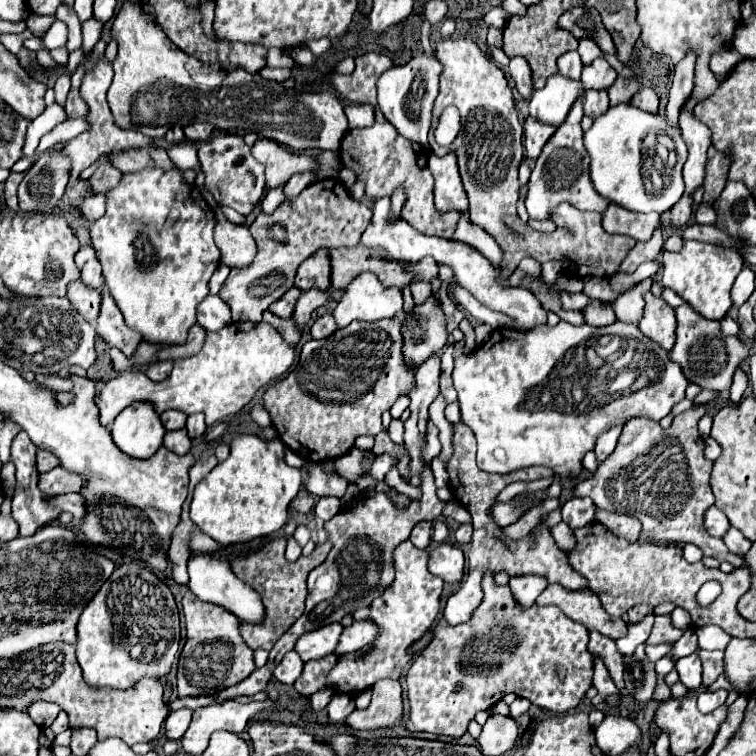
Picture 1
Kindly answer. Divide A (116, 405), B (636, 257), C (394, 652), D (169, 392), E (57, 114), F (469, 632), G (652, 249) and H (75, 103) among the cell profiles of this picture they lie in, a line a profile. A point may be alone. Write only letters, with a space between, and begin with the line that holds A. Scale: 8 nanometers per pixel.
A D
B G
C
E
F
H

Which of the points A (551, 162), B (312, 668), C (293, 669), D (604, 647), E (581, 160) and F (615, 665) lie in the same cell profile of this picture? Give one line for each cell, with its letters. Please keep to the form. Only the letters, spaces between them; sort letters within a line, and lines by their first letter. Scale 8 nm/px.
A E
B
C
D F

